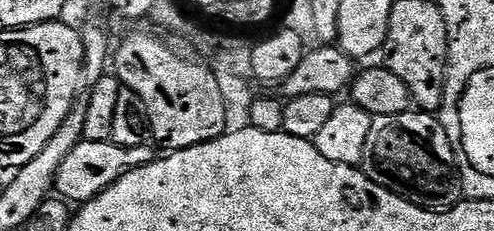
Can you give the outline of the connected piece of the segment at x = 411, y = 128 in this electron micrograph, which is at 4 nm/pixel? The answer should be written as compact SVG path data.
M408 110L392 116L376 116L372 119L369 138L365 142L362 171L374 184L379 184L389 192L395 193L428 210L446 210L455 207L464 199L463 178L461 175L461 160L457 149L451 143L442 119L430 112Z

